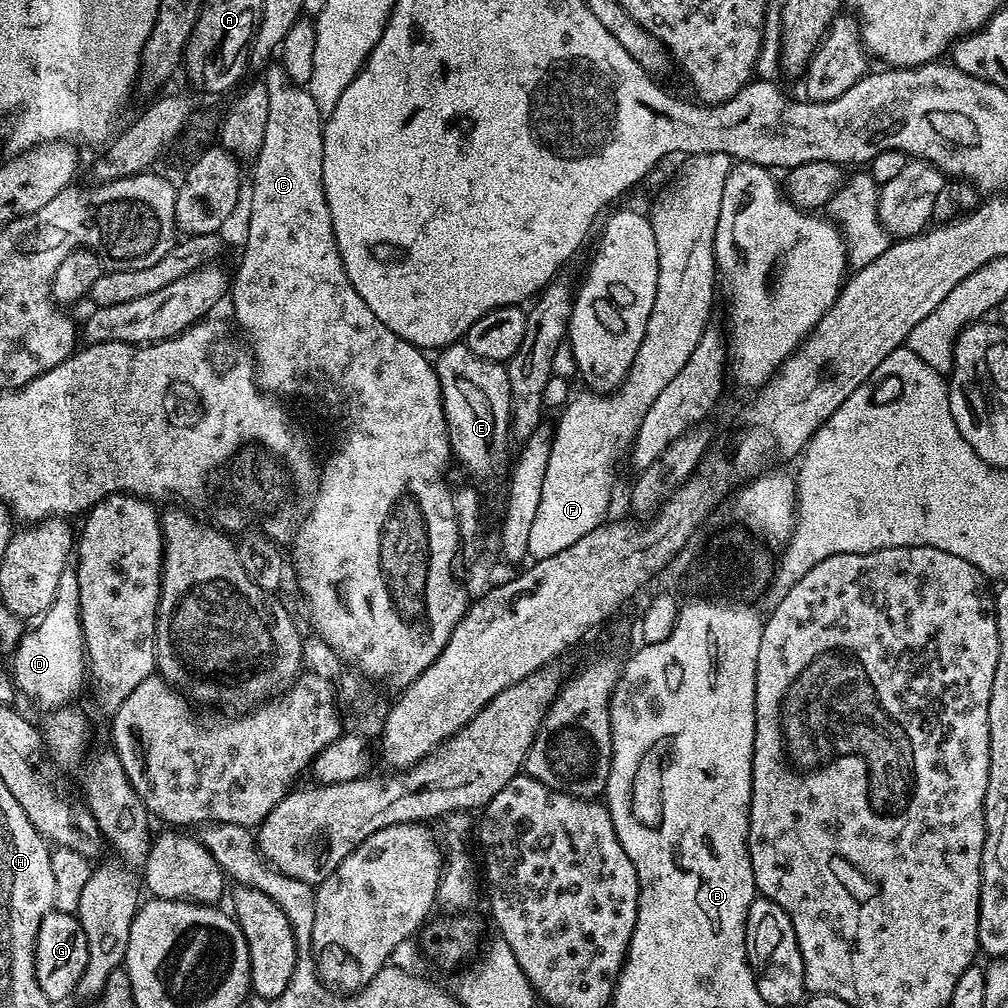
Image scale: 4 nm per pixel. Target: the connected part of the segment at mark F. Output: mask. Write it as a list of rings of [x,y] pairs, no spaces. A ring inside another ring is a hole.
[[[717,152],[689,155],[685,160],[688,161],[681,166],[676,185],[669,192],[662,193],[660,201],[650,211],[654,242],[658,242],[658,294],[654,298],[650,322],[646,322],[642,346],[638,346],[638,354],[620,384],[619,394],[601,394],[591,390],[583,390],[577,396],[575,393],[559,413],[560,421],[554,424],[550,462],[542,482],[542,502],[538,502],[538,514],[534,514],[534,522],[530,525],[528,554],[533,561],[559,554],[566,550],[566,546],[574,546],[578,538],[605,523],[607,516],[604,515],[608,512],[608,463],[612,460],[616,440],[622,439],[628,428],[632,434],[639,430],[648,407],[689,361],[694,346],[710,327],[712,287],[718,276],[716,251],[712,247],[716,241],[718,210],[722,206],[722,186],[726,186],[726,174],[730,174],[734,161],[732,157]]]

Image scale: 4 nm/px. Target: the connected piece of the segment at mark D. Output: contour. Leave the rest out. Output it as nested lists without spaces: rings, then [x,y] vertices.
[[[67,570],[58,582],[55,600],[33,632],[25,631],[11,649],[10,673],[15,687],[40,704],[64,706],[86,684],[86,649],[80,625],[80,591],[75,571]]]

